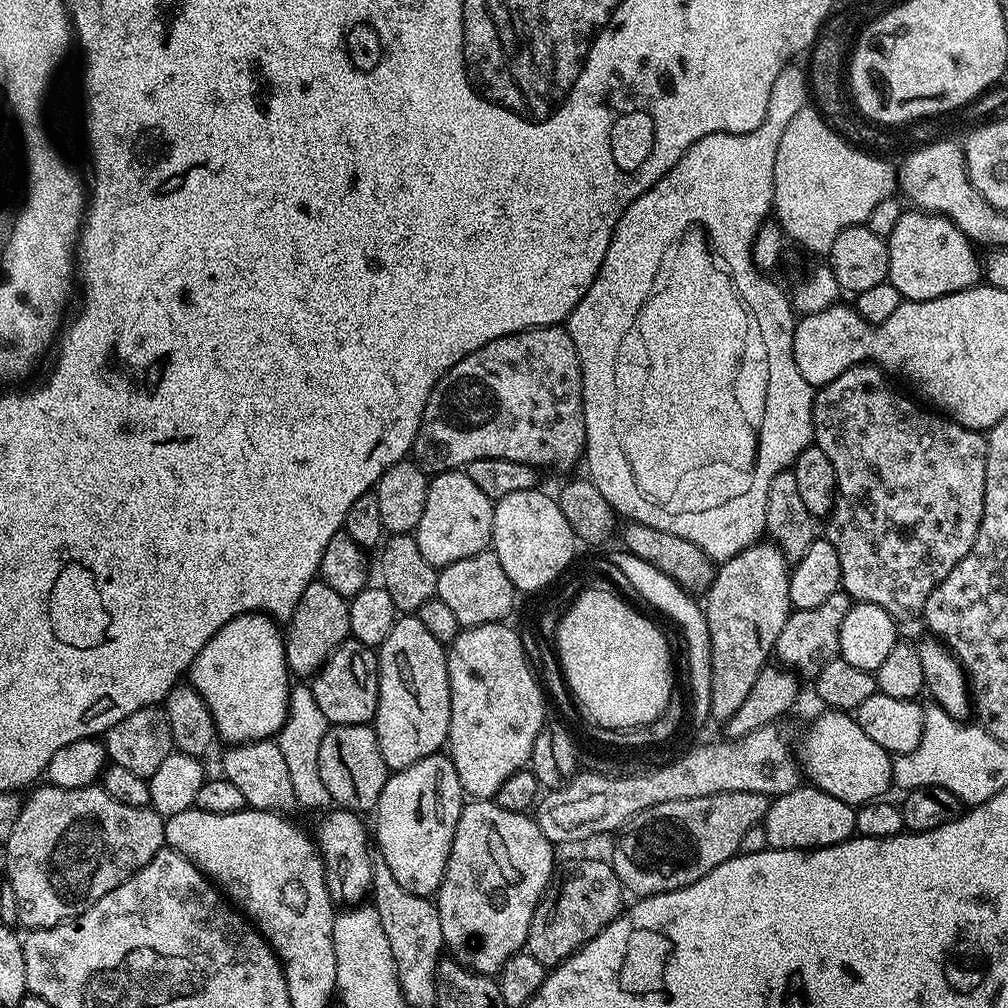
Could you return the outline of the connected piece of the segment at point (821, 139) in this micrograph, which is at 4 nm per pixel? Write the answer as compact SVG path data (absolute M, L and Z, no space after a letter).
M812 106L800 110L788 124L774 163L773 215L792 241L826 254L842 230L867 223L872 210L898 186L894 164L853 146Z

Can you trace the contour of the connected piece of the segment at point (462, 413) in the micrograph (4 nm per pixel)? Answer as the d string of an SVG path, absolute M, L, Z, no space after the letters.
M567 327L527 328L525 332L515 332L509 336L498 338L494 342L486 342L478 350L474 350L466 358L459 360L444 377L434 386L430 398L426 402L426 410L422 410L422 422L418 426L418 434L412 443L411 455L415 463L429 473L450 472L463 469L478 458L506 458L510 462L529 464L531 468L557 468L564 472L575 464L581 463L586 442L586 422L584 421L584 399L582 398L582 366L578 358L578 350L574 350L574 342L570 338Z

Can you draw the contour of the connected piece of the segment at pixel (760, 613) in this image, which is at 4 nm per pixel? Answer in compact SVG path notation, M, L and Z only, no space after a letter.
M757 542L749 546L746 550L742 550L738 554L734 554L734 558L723 561L715 569L712 584L708 587L706 599L708 604L703 605L704 617L708 623L708 633L710 634L710 710L712 711L711 719L713 721L727 722L734 714L738 714L738 710L742 707L742 702L746 702L746 694L750 694L750 689L754 687L754 682L758 682L758 674L773 659L776 643L778 642L778 634L782 634L782 626L786 626L789 616L792 615L794 609L790 602L790 582L788 581L788 573L790 571L790 561L784 552L774 542Z

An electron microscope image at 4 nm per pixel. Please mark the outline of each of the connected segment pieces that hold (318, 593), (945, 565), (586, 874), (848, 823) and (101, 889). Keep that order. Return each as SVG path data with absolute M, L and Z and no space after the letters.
M317 578L306 586L292 619L287 621L284 637L284 653L289 673L296 678L311 678L319 672L328 655L350 636L350 610L348 600L338 590Z
M869 362L859 364L834 378L834 382L825 384L816 392L816 400L812 404L812 434L815 447L830 458L836 475L836 505L832 508L831 516L827 517L828 532L826 539L832 543L835 552L838 553L838 563L842 566L842 578L840 586L843 592L851 596L853 601L861 604L873 604L882 606L886 614L890 614L893 620L903 622L912 620L921 615L926 598L970 554L970 546L974 546L974 538L978 538L978 526L984 517L984 487L986 486L986 466L980 466L980 454L974 454L972 438L964 434L964 428L954 420L945 418L927 407L919 408L912 400L899 396L892 389L893 381L889 379L883 368Z
M607 859L572 860L561 868L559 865L544 888L534 918L530 918L526 951L545 966L560 964L616 920L626 904L623 895L620 879Z
M801 786L790 790L790 794L775 797L768 805L763 826L766 830L769 849L778 848L825 848L841 844L857 835L856 808L842 802L820 788Z
M103 786L91 788L37 787L29 800L23 801L14 834L10 834L3 849L8 863L6 884L13 888L18 900L19 927L53 928L55 924L70 922L81 916L98 898L126 882L142 866L146 866L165 847L165 817L155 807L126 806L106 794Z

